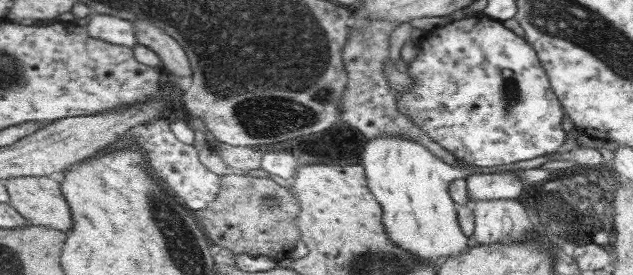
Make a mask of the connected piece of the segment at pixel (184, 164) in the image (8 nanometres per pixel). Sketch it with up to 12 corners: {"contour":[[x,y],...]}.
{"contour":[[165,118],[124,137],[147,153],[149,169],[189,210],[204,211],[222,176]]}

